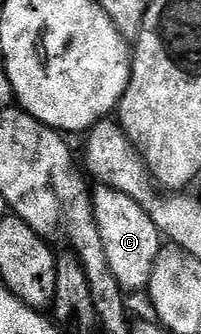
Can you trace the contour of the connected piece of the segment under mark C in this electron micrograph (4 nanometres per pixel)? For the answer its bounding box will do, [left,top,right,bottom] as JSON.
[92,185,160,291]

